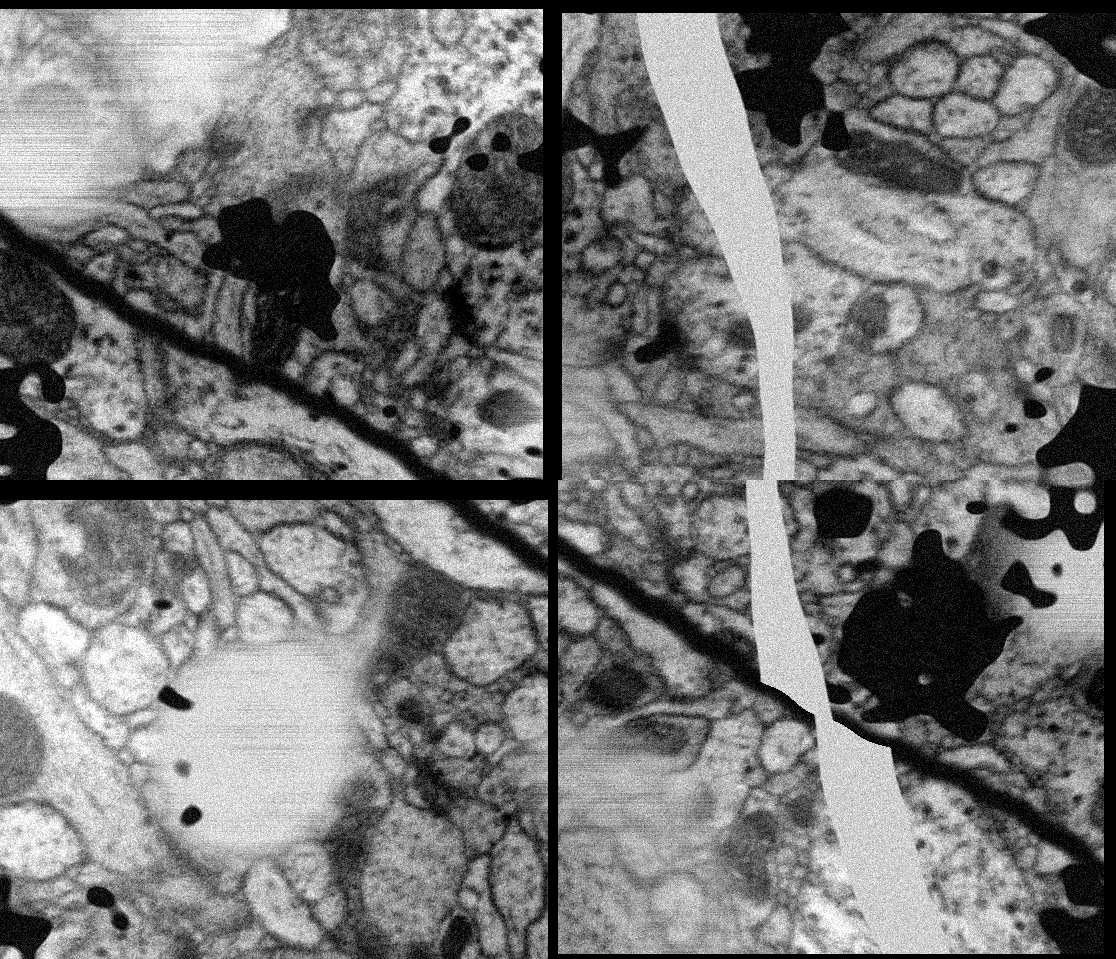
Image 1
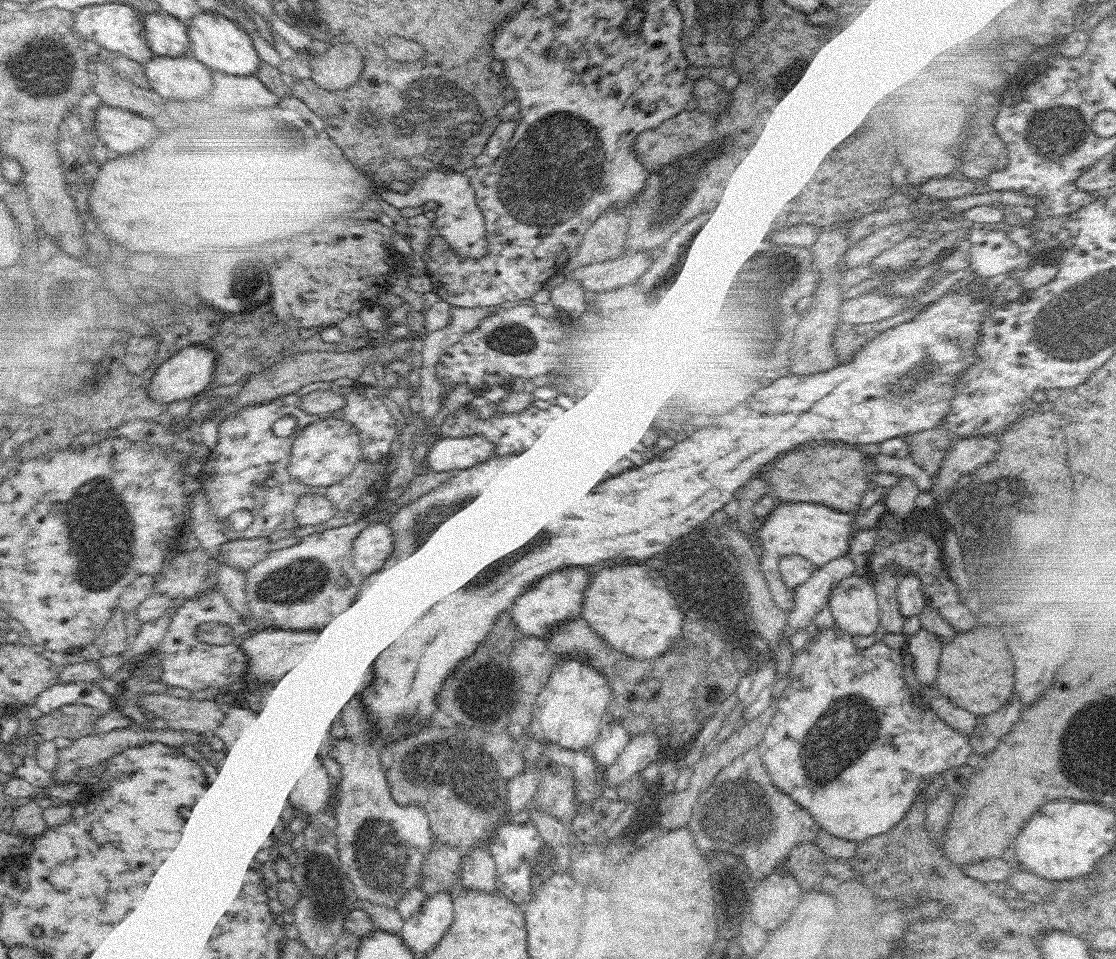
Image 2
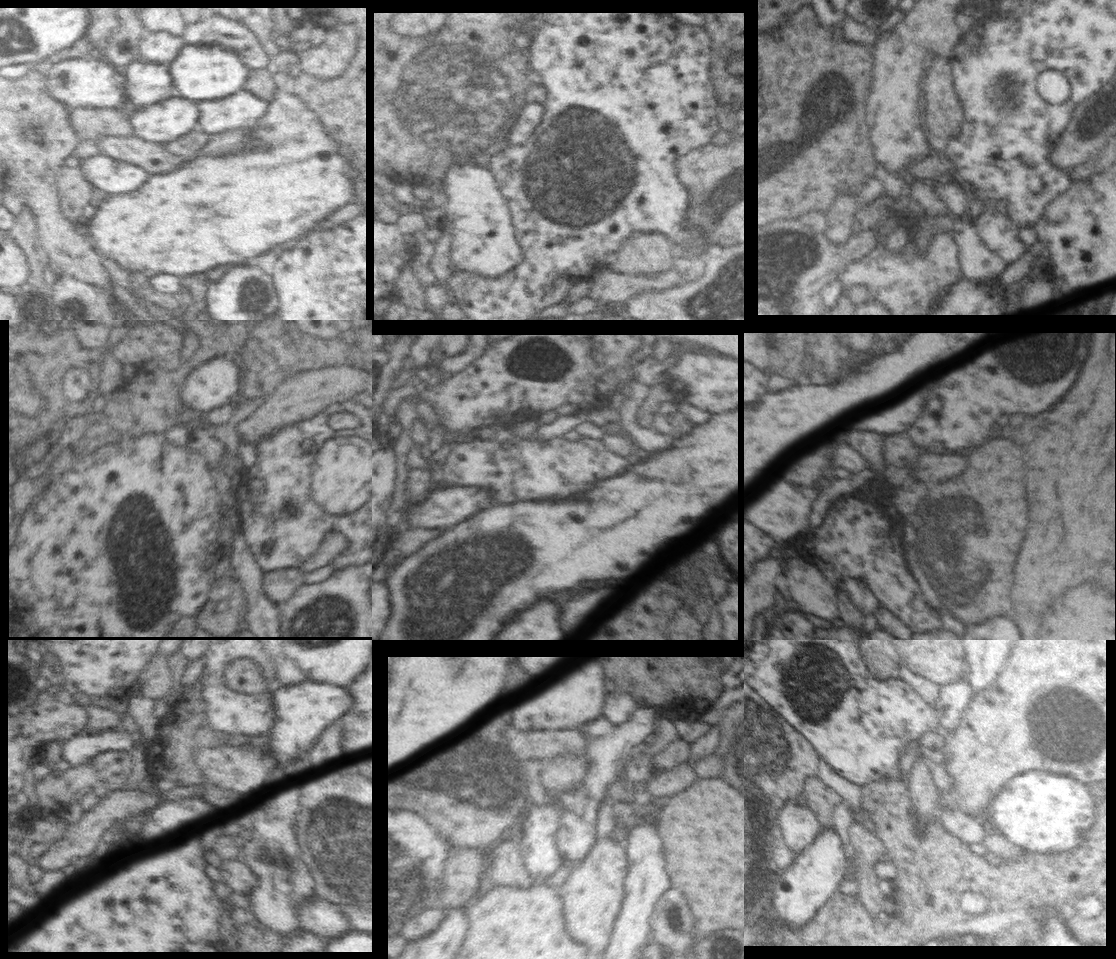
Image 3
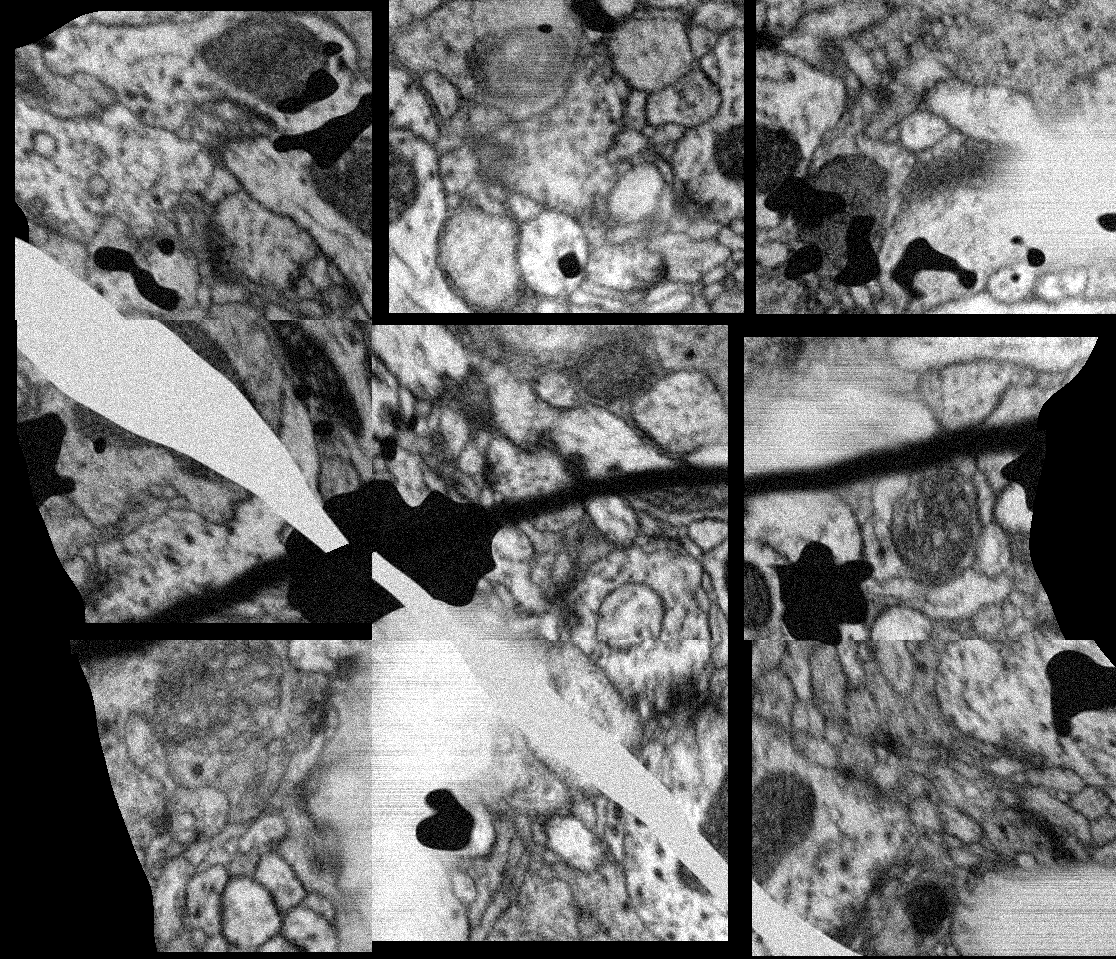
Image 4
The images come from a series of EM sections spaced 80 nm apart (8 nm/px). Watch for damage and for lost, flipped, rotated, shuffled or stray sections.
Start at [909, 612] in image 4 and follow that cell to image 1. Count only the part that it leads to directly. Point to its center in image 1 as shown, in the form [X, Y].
[784, 742]

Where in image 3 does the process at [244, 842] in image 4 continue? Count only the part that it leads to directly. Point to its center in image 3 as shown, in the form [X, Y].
[225, 209]

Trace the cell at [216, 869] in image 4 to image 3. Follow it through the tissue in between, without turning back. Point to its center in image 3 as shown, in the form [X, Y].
[218, 31]

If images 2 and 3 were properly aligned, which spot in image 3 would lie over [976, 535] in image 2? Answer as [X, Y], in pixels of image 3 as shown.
[929, 544]

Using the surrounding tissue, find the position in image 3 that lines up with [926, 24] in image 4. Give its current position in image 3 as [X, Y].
[890, 884]

